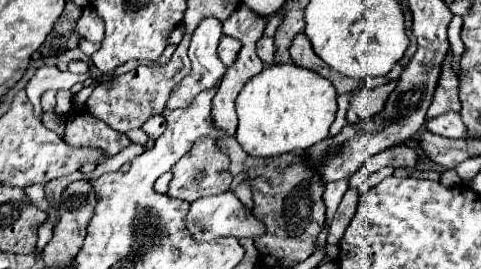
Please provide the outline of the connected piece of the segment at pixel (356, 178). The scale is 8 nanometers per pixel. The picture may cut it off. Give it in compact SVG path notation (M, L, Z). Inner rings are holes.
M400 143L400 145L396 145L396 147L390 147L390 149L374 155L374 157L370 157L370 159L350 177L350 187L358 187L370 173L378 171L380 167L390 165L390 167L412 169L412 167L416 167L416 163L418 163L418 153L416 153L416 149Z

